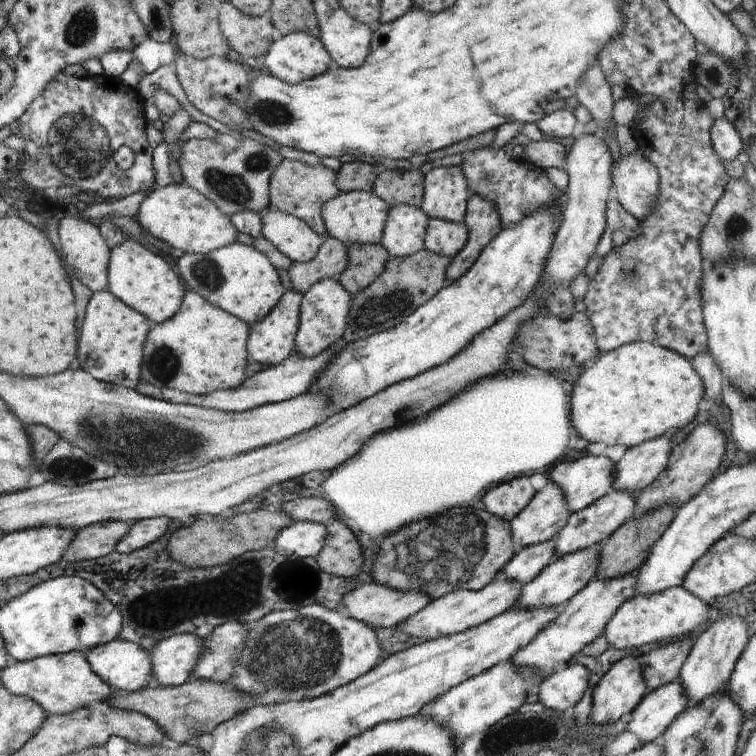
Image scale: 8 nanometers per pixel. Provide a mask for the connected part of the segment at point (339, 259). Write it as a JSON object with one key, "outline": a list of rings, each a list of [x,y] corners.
{"outline":[[[326,236],[312,260],[293,263],[288,269],[292,291],[304,294],[319,280],[338,278],[347,266],[348,253],[345,243],[337,238]]]}

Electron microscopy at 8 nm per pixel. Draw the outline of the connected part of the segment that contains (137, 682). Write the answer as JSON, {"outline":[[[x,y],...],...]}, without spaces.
{"outline":[[[114,639],[82,654],[90,668],[117,692],[136,692],[152,686],[155,680],[150,654],[138,644]]]}

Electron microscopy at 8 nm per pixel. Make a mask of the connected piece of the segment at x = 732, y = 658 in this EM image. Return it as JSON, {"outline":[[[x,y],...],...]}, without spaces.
{"outline":[[[736,615],[718,618],[698,636],[693,643],[688,658],[682,665],[679,676],[679,680],[690,698],[690,703],[700,704],[708,696],[727,690],[735,664],[738,662],[744,648],[746,648],[749,637],[746,620],[742,616]]]}

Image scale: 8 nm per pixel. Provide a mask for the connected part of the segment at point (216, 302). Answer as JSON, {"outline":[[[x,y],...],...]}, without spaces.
{"outline":[[[238,241],[208,254],[184,253],[178,260],[182,281],[210,304],[229,312],[247,325],[259,323],[286,291],[277,268],[253,245]]]}

